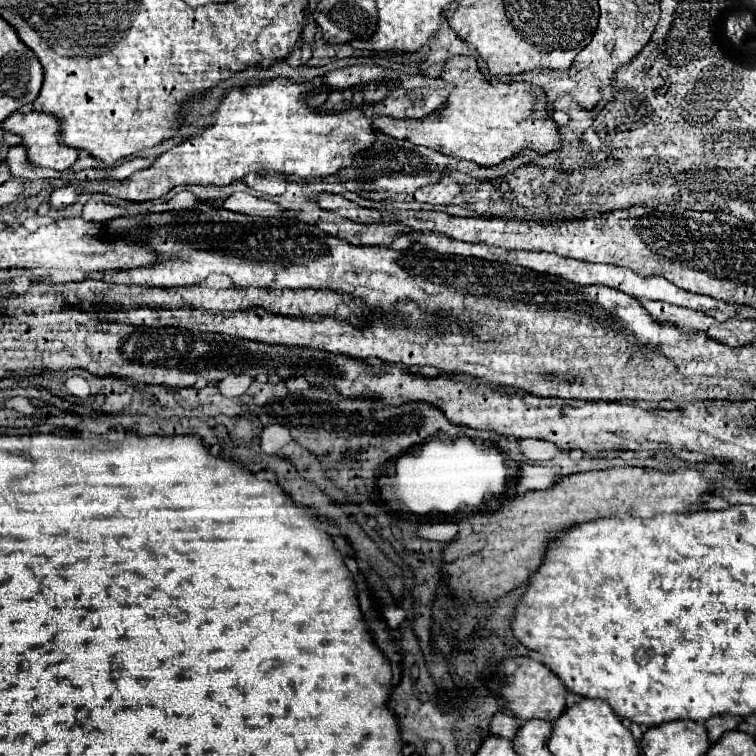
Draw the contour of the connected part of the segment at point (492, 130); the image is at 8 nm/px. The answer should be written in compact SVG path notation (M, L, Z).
M454 56L444 62L442 80L452 82L456 88L444 108L434 112L434 116L428 116L426 120L388 120L386 116L380 116L374 120L376 128L392 138L470 160L478 166L496 166L520 156L524 150L534 150L544 156L562 148L558 124L552 118L546 92L540 86L528 82L492 84L484 78L472 56Z

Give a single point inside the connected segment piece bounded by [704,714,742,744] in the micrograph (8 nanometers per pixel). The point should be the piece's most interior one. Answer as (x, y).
(716, 726)

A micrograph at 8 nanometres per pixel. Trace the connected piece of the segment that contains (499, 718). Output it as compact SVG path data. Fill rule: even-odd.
M498 712L490 720L490 734L506 738L506 740L512 740L516 736L516 732L518 732L518 726L520 726L520 722L512 714Z

